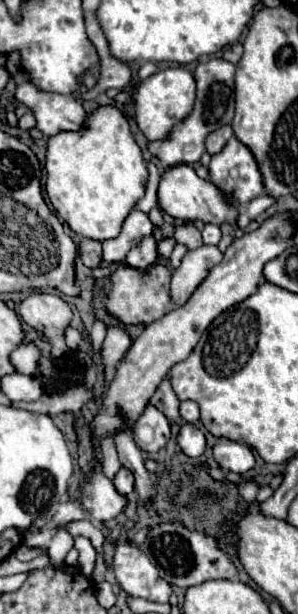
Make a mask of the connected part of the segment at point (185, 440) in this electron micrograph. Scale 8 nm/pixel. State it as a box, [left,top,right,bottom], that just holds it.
[177,424,205,458]

